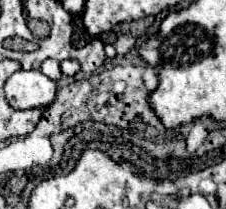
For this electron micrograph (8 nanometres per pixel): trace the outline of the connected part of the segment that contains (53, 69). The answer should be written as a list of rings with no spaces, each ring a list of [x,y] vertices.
[[[45,59],[45,61],[43,61],[43,65],[41,65],[41,71],[43,71],[49,79],[53,79],[53,81],[57,81],[57,79],[61,77],[59,61],[55,61],[55,59]]]

